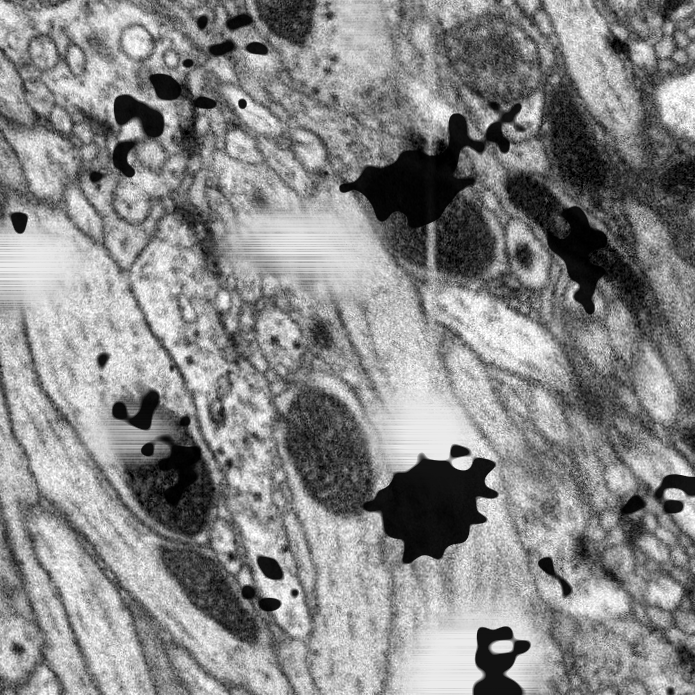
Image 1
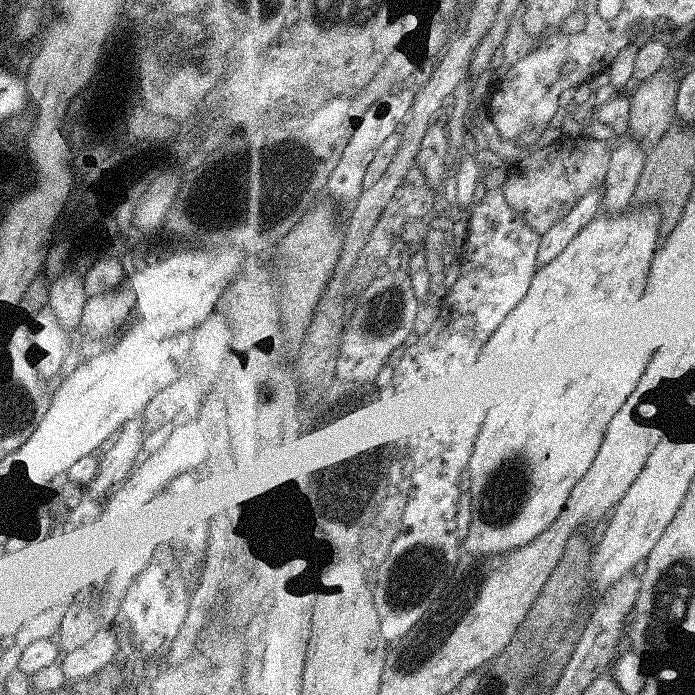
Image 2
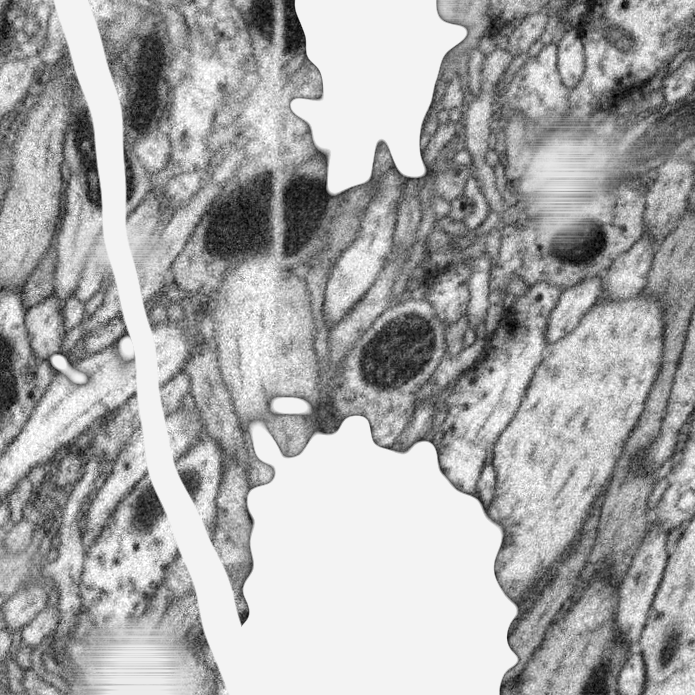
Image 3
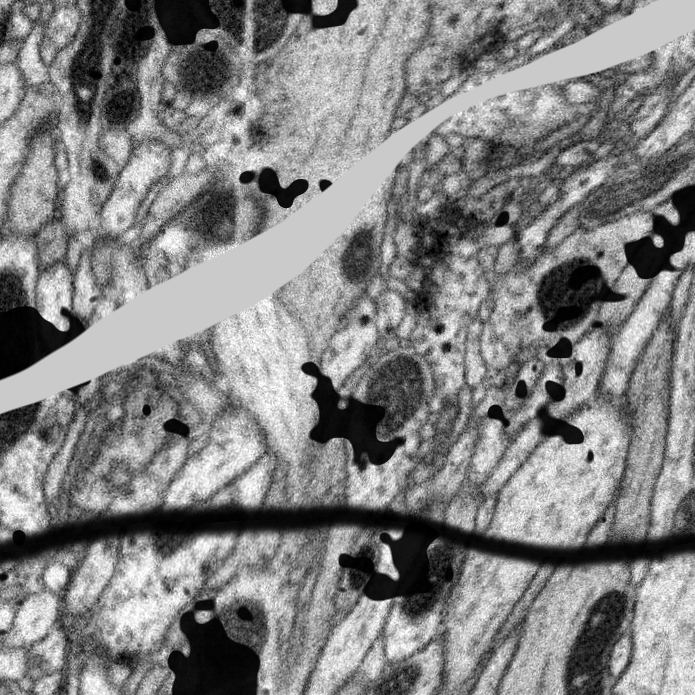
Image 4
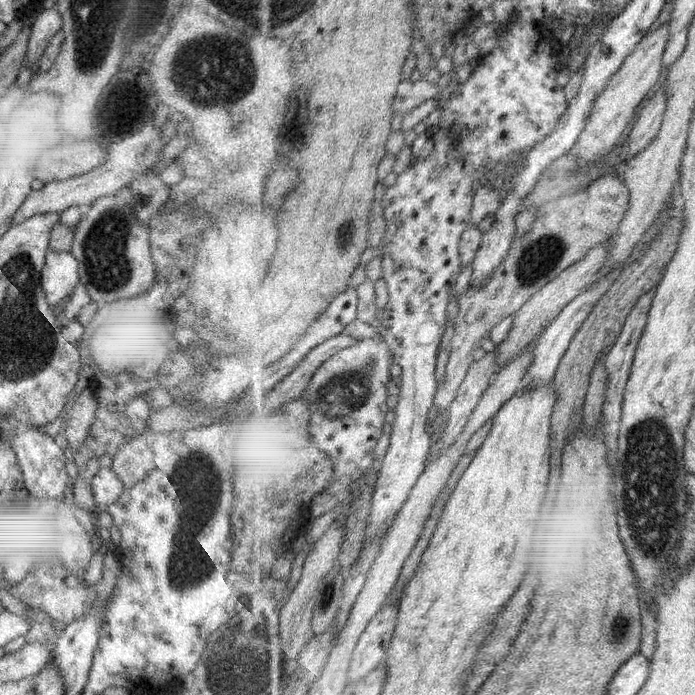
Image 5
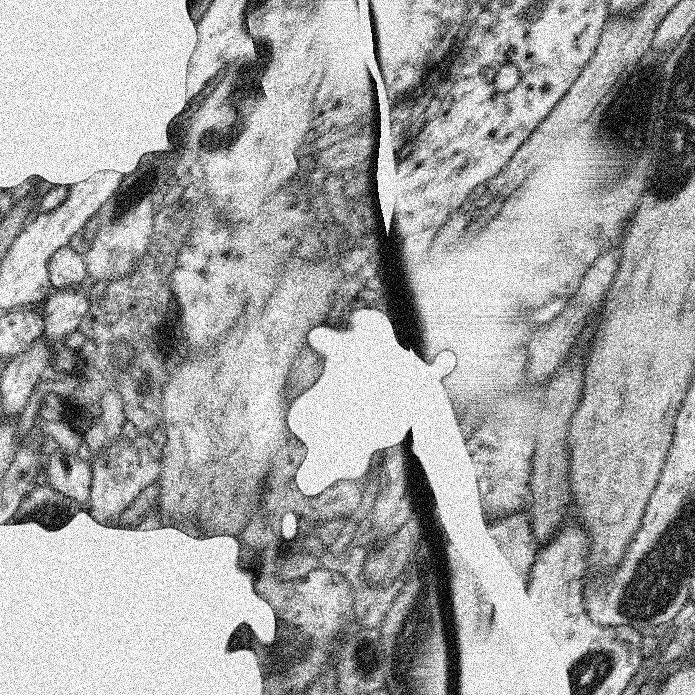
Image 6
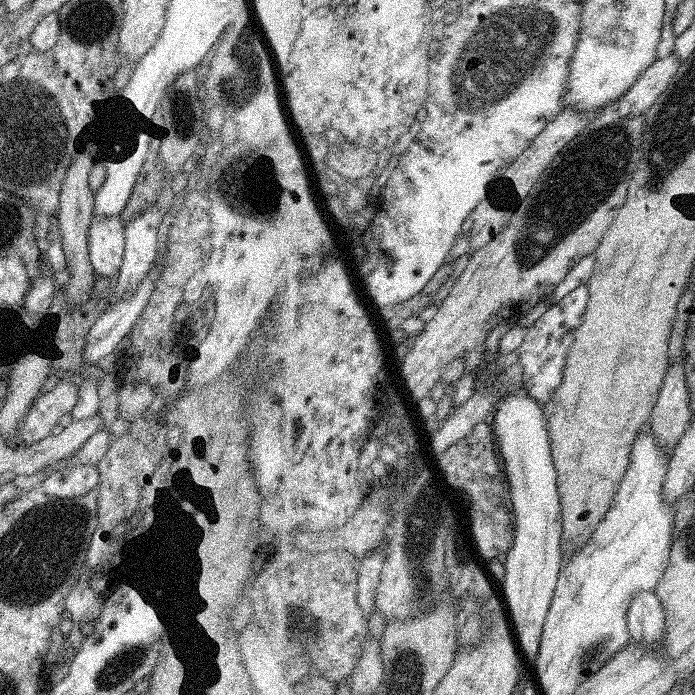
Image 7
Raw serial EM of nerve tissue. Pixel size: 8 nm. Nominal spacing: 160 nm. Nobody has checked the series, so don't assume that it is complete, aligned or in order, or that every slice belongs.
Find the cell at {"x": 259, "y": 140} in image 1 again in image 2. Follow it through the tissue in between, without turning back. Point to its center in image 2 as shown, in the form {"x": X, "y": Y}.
{"x": 387, "y": 153}

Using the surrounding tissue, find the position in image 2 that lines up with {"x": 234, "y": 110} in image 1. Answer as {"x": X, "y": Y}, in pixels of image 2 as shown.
{"x": 440, "y": 76}

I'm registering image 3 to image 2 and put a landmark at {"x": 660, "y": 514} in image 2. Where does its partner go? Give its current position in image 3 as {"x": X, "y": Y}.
{"x": 683, "y": 511}

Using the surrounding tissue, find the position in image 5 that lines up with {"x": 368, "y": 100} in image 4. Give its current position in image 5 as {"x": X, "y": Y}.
{"x": 378, "y": 76}

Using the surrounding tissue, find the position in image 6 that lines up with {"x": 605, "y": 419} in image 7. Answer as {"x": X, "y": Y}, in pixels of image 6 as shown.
{"x": 634, "y": 414}

